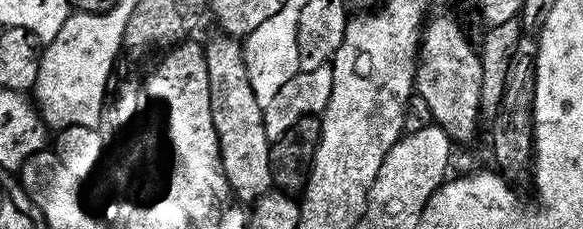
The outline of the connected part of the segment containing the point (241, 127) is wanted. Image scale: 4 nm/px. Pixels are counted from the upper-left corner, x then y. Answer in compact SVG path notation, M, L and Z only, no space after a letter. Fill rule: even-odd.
M217 34L205 48L205 57L211 78L212 110L215 118L216 130L221 142L221 161L229 184L233 187L233 195L238 201L256 202L268 194L274 187L273 167L271 166L271 142L267 138L265 125L265 109L255 98L255 90L251 86L251 78L247 74L245 65L245 50L240 39L224 34Z

